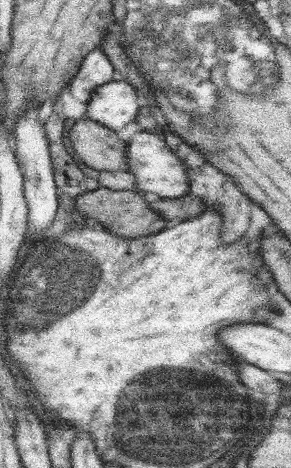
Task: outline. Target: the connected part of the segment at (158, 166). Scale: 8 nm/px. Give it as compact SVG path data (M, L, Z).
M149 106L137 109L134 123L140 127L140 132L133 133L126 141L124 150L127 172L134 177L134 187L138 194L154 193L162 199L174 199L183 196L188 191L188 180L184 164L175 153L164 143L162 130L156 125Z

